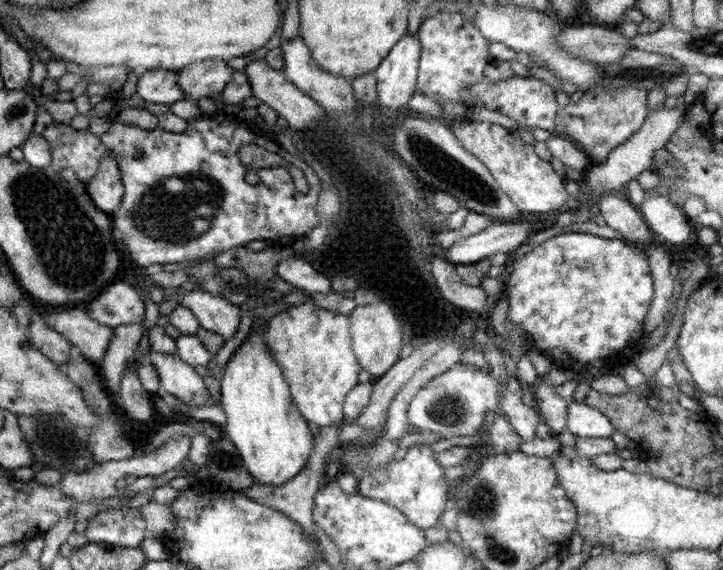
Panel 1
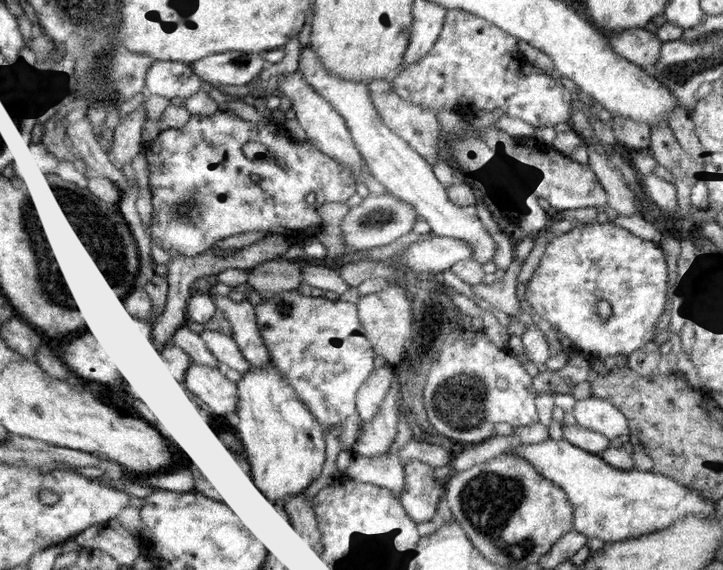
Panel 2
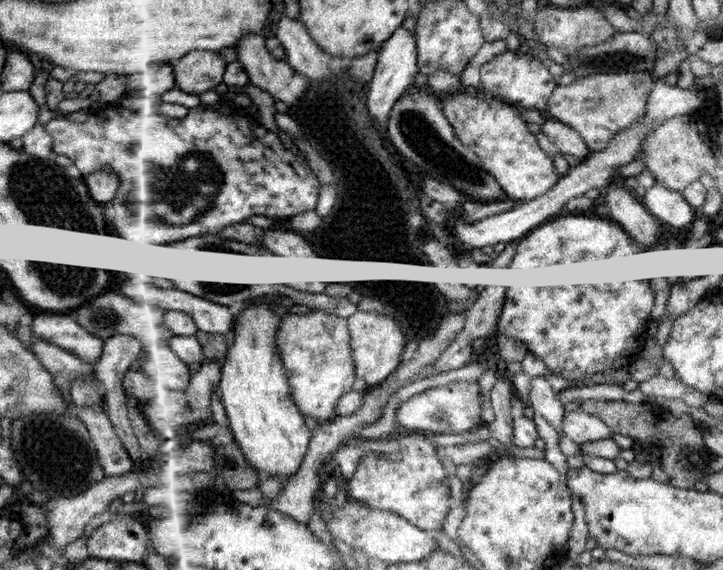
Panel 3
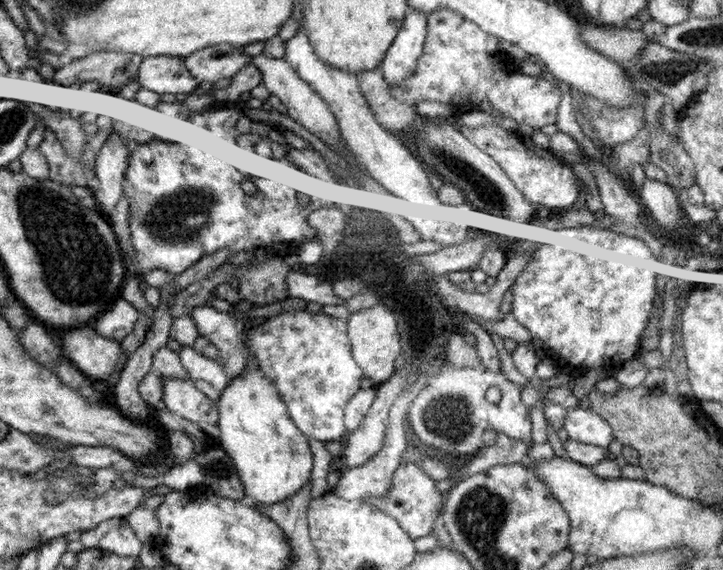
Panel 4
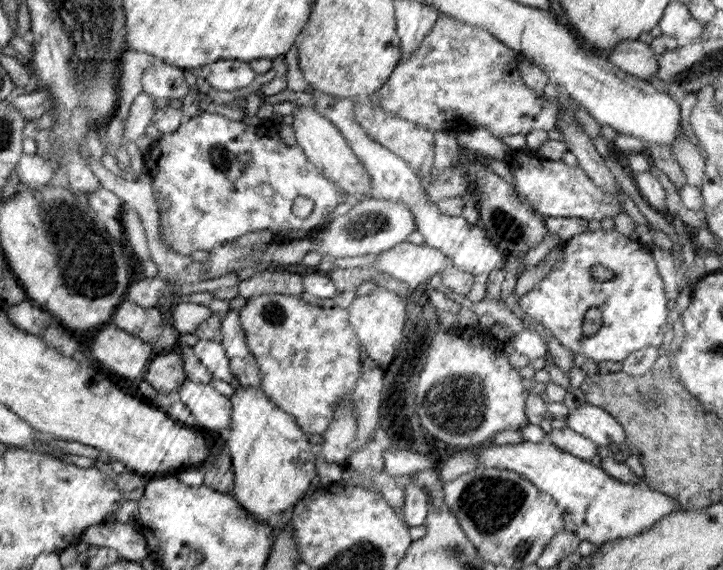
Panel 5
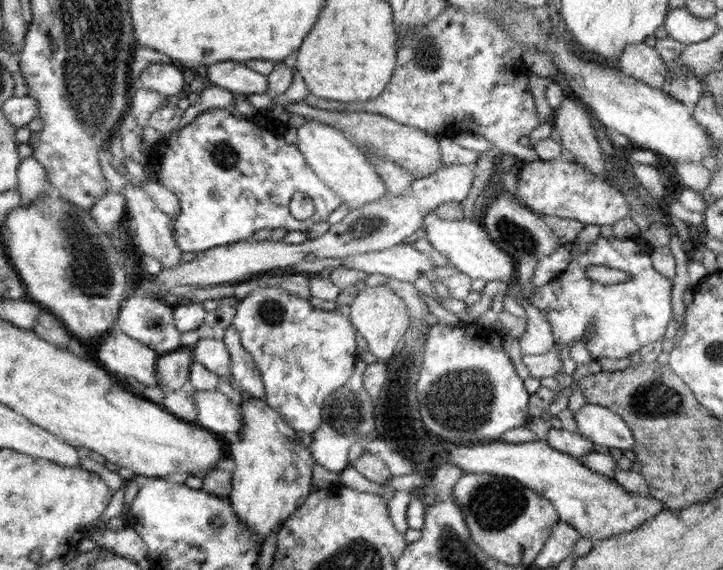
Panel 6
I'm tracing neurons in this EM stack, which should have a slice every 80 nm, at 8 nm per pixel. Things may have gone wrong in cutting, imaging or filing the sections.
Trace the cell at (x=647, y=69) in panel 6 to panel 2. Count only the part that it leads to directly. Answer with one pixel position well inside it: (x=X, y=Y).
(x=638, y=45)

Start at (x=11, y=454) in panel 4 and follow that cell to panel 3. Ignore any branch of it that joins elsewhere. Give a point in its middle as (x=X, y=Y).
(x=1, y=459)

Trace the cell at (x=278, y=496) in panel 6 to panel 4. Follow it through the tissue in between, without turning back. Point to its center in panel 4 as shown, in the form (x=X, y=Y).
(x=272, y=455)

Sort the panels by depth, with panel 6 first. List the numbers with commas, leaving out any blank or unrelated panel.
6, 5, 2, 4, 1, 3

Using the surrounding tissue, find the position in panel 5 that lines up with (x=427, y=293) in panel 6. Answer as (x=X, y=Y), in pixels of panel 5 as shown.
(x=427, y=293)

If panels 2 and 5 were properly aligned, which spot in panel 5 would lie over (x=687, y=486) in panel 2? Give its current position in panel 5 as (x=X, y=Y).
(x=679, y=492)

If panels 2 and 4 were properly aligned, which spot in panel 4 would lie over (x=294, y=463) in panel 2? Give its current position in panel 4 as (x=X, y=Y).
(x=281, y=479)

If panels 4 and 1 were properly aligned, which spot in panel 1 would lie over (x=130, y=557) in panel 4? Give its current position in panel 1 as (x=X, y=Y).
(x=131, y=552)

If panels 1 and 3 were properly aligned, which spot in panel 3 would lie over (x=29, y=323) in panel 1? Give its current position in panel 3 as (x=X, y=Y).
(x=30, y=334)

